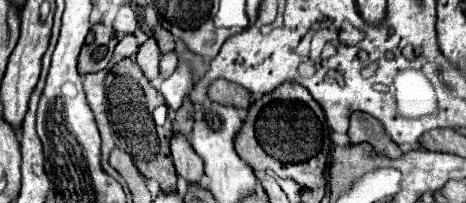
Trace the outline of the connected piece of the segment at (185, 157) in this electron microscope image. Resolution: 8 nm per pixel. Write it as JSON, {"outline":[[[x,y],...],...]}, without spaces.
{"outline":[[[174,132],[170,150],[172,150],[172,158],[174,158],[174,166],[176,166],[178,176],[186,178],[190,184],[198,184],[204,174],[204,168],[202,168],[200,156],[194,152],[188,138]]]}

